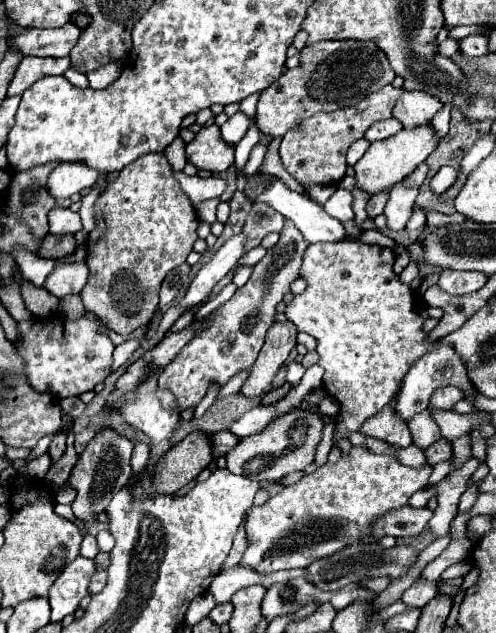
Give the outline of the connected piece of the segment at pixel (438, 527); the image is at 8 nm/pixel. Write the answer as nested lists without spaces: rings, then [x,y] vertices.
[[[473,458],[473,460],[465,462],[461,468],[453,470],[447,478],[443,478],[435,486],[439,506],[437,506],[435,514],[433,514],[433,518],[429,520],[429,530],[433,532],[435,538],[443,538],[443,536],[449,534],[449,524],[457,516],[459,498],[467,490],[467,478],[473,476],[477,466],[479,466],[479,460]]]

